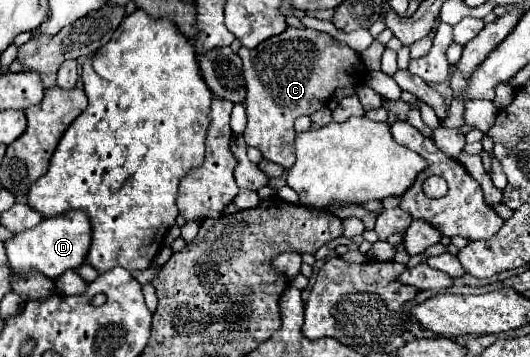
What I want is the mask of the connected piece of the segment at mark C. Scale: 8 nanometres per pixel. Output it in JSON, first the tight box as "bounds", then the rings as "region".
{"bounds":[239,26,367,168],"region":[[[289,26],[285,28],[285,32],[271,36],[269,40],[261,42],[257,48],[247,50],[245,46],[241,46],[239,58],[243,60],[243,76],[247,84],[247,100],[245,100],[247,128],[243,132],[243,138],[247,146],[255,146],[263,154],[265,160],[281,164],[285,168],[291,168],[291,164],[295,162],[293,146],[289,146],[295,138],[295,130],[293,130],[295,118],[309,116],[325,108],[337,88],[355,86],[357,82],[363,82],[367,74],[361,56],[351,46],[337,42],[333,36],[325,32],[317,32],[311,28],[291,28]]]}

